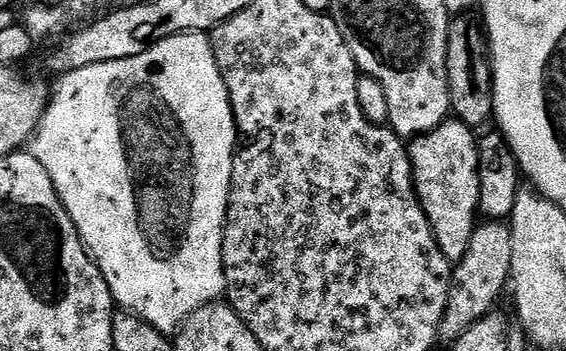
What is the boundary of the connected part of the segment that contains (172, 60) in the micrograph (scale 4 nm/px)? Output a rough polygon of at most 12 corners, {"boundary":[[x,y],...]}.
{"boundary":[[211,37],[52,88],[34,131],[115,305],[221,301],[240,141]]}

